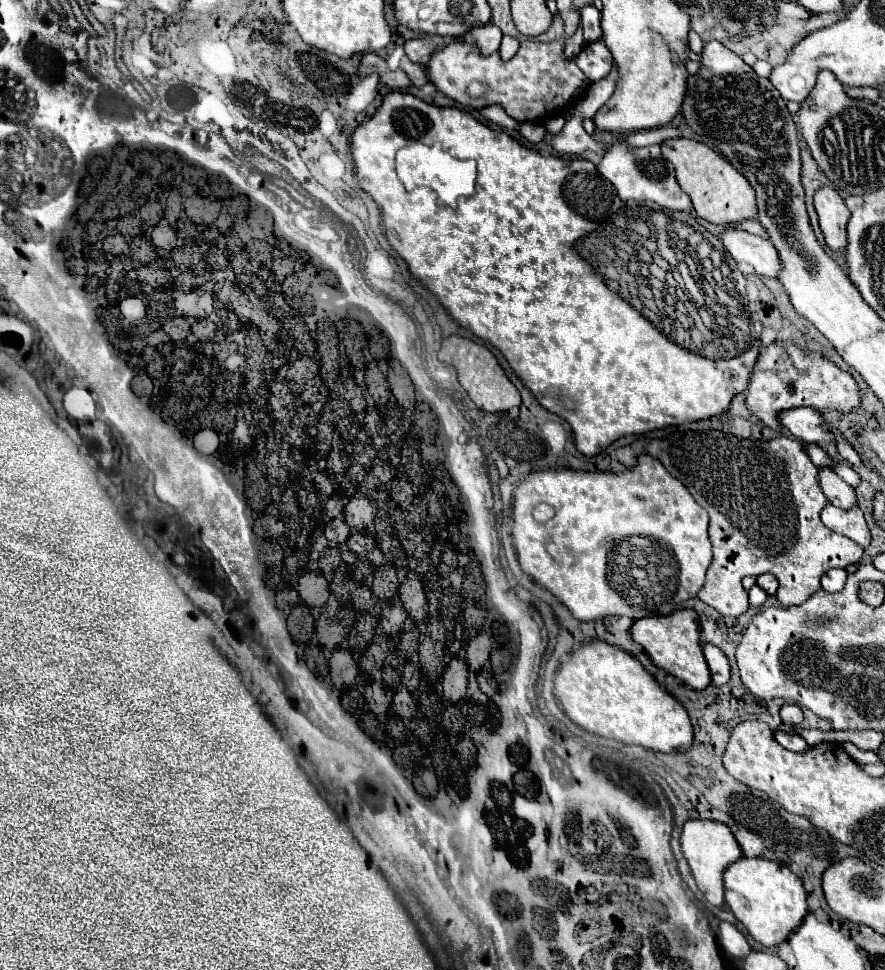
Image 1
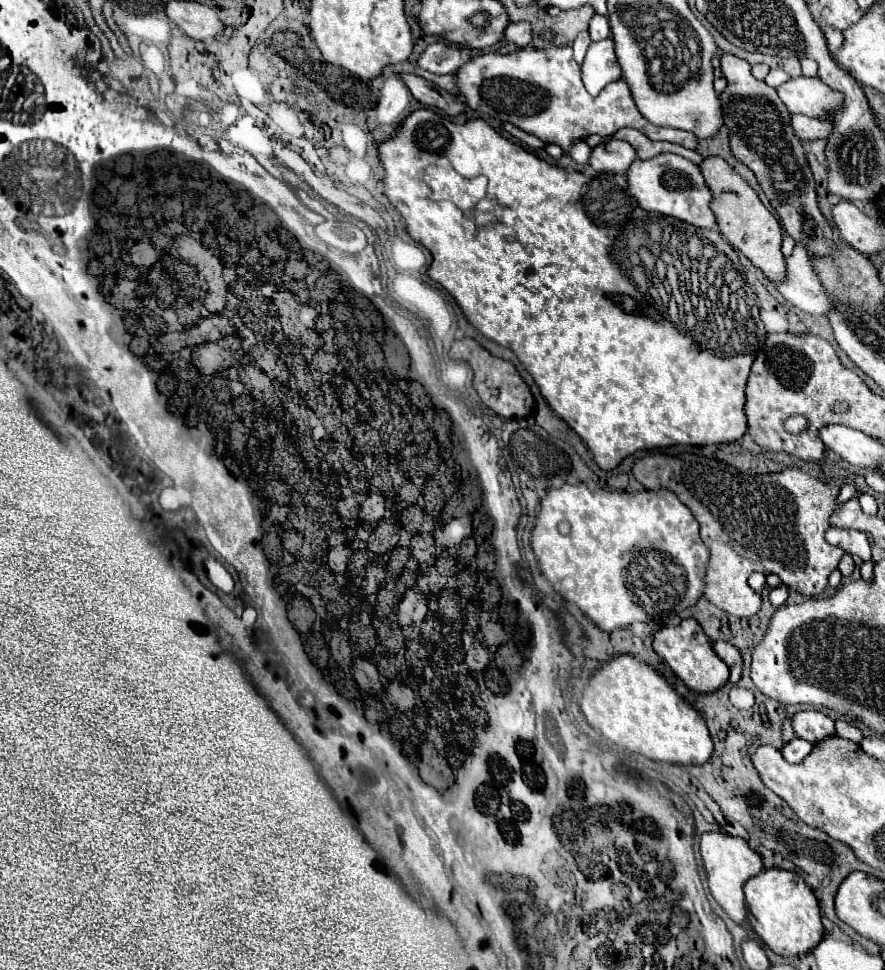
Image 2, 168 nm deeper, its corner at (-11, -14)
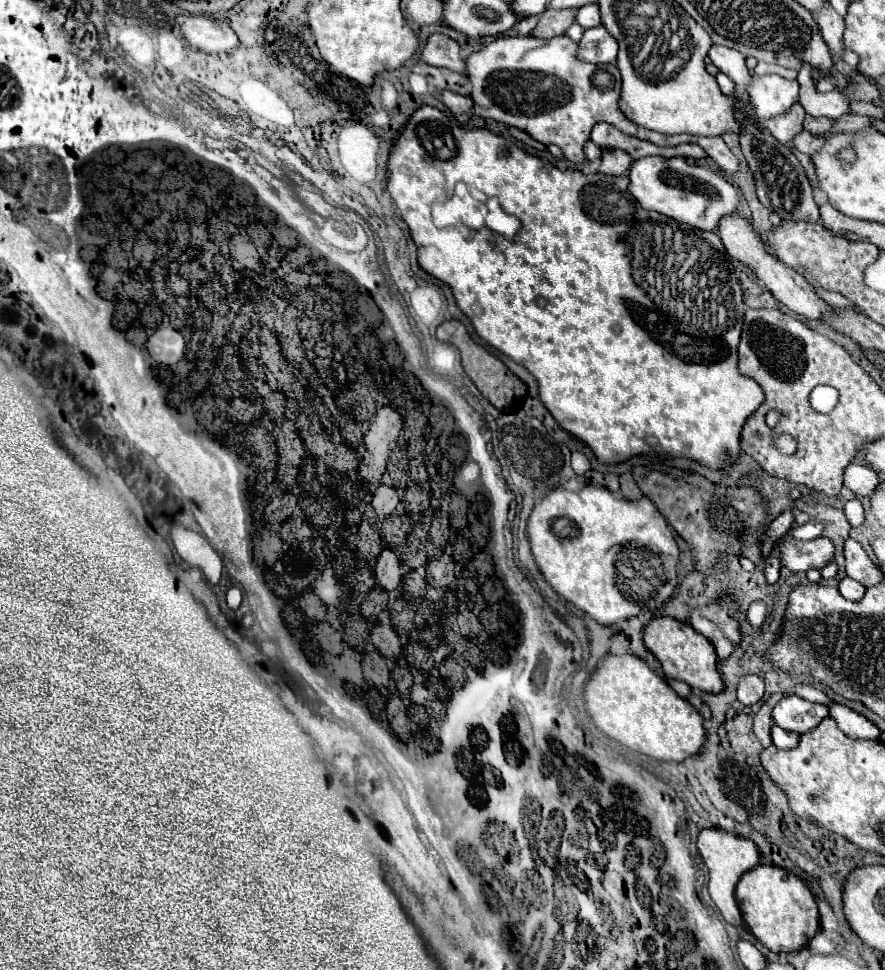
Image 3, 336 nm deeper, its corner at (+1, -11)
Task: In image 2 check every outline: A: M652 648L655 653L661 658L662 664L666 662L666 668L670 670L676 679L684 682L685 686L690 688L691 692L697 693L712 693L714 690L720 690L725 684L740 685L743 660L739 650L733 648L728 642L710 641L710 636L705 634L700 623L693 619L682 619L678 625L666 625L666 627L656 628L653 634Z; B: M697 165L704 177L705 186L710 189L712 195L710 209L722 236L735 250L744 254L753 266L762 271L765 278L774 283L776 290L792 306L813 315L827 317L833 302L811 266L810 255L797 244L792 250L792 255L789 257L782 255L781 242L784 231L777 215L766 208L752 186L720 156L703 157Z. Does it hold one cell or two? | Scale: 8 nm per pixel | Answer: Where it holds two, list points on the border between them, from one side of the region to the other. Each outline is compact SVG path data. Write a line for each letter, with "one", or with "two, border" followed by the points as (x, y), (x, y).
A: two, border (712, 642), (711, 648), (728, 669), (729, 682)
B: two, border (785, 257), (783, 273), (778, 279), (772, 281)

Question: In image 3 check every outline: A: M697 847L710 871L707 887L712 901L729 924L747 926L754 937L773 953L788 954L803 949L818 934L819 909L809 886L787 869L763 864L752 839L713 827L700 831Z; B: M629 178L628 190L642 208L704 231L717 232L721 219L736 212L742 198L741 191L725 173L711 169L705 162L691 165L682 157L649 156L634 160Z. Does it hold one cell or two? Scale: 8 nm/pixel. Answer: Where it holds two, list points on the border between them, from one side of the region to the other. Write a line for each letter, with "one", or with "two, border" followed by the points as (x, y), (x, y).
A: two, border (761, 863), (748, 870), (735, 886), (734, 895), (744, 924)
B: one

